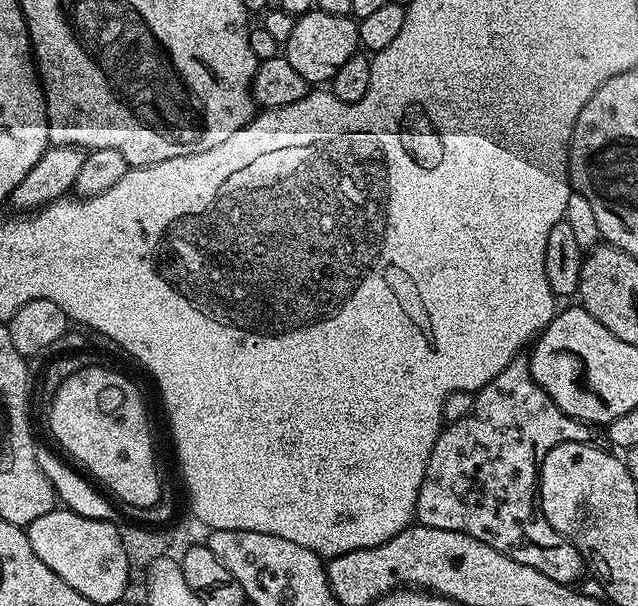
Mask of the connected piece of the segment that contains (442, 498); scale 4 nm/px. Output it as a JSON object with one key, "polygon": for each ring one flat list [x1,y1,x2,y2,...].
{"polygon":[[516,359,504,367,496,379,478,390,472,411,464,415,464,419,449,422,439,433,413,510,418,516,417,524,472,535,472,539,496,547,496,551,508,555,508,559,516,559,516,563,524,563,524,567,536,567,536,571,548,575,548,579,556,579,556,583,573,586,582,577,584,558,569,539,548,523,542,502,538,500,538,478,544,455,548,455,552,447,565,441,589,442,590,432,592,429,587,422,577,421,560,411,560,407,556,407,553,399,532,379,529,364]]}

